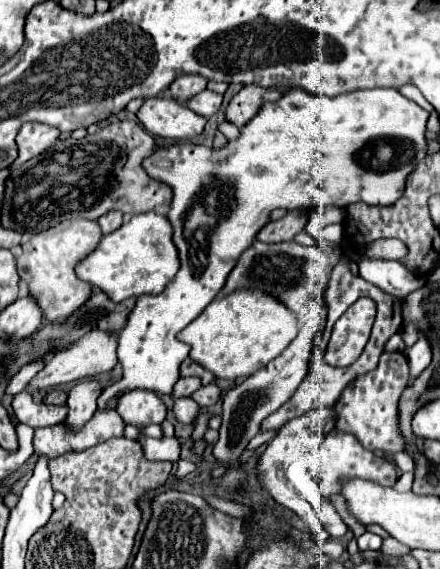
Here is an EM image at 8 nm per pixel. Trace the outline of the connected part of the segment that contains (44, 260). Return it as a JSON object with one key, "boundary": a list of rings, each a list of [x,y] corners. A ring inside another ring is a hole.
{"boundary":[[[77,218],[71,222],[61,222],[59,226],[53,226],[47,232],[35,234],[23,246],[23,254],[17,258],[19,278],[27,282],[29,292],[37,298],[39,308],[45,312],[49,322],[67,318],[81,304],[85,304],[85,300],[91,296],[91,284],[77,278],[75,264],[95,250],[101,236],[103,234],[97,222]]]}

